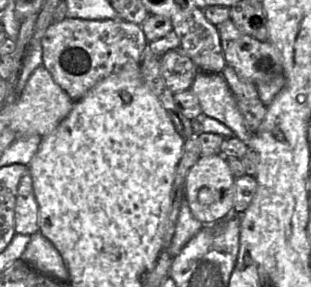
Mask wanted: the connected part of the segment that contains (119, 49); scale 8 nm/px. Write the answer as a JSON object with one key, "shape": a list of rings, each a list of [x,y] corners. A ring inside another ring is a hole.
{"shape":[[[65,18],[52,23],[42,40],[43,65],[75,103],[128,62],[138,62],[148,47],[141,25],[117,19]]]}

